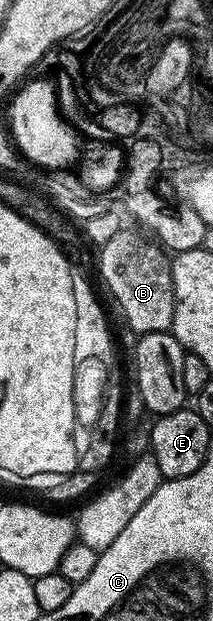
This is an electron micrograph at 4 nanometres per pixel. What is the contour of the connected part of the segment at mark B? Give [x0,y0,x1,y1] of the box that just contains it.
[99,230,176,334]

